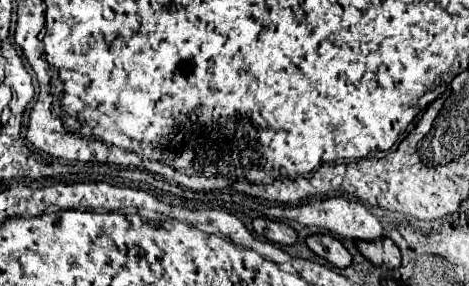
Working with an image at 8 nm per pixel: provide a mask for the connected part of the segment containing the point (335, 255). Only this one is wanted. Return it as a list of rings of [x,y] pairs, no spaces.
[[[322,235],[322,243],[326,245],[326,259],[336,265],[338,269],[344,269],[352,263],[352,255],[346,251],[346,247],[334,239],[332,235]]]

